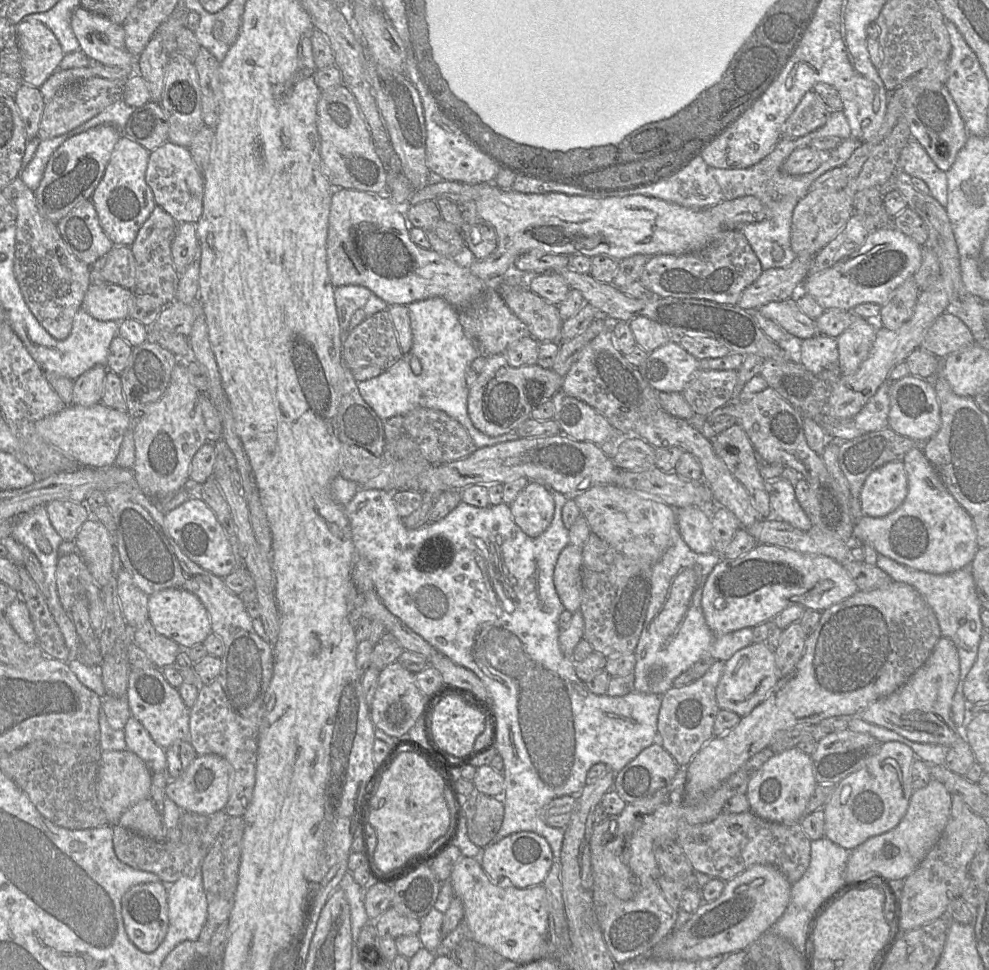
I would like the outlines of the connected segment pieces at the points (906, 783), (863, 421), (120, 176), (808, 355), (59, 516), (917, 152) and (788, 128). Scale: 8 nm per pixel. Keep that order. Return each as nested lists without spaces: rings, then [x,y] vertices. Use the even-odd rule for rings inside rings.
[[[898,741],[882,743],[878,753],[870,757],[863,767],[836,784],[833,794],[823,806],[825,837],[851,851],[868,838],[894,828],[905,815],[914,791],[910,772],[911,763],[914,759],[915,753],[908,745]]]
[[[890,381],[884,383],[862,410],[853,418],[856,427],[863,434],[888,428],[890,411]]]
[[[121,135],[112,151],[104,175],[91,195],[90,200],[100,226],[114,246],[130,247],[140,227],[156,205],[153,193],[145,182],[149,153],[138,143]]]
[[[818,334],[800,342],[799,362],[811,373],[818,375],[828,365],[838,363],[837,340]]]
[[[53,500],[45,508],[52,526],[64,541],[74,541],[83,523],[93,516],[84,502]]]
[[[911,139],[901,150],[898,169],[910,177],[923,180],[930,195],[943,207],[947,206],[947,176],[930,158],[924,147]]]
[[[814,90],[806,92],[783,124],[781,139],[796,139],[822,127],[831,116],[824,100]]]

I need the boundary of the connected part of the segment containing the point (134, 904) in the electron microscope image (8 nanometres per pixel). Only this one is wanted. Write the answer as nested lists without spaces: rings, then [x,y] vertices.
[[[152,882],[132,886],[122,897],[121,913],[133,945],[145,953],[153,952],[162,943],[168,930],[167,885]]]

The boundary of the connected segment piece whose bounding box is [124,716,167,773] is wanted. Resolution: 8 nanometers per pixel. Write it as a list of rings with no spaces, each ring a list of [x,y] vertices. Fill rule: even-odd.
[[[131,716],[124,727],[126,749],[136,754],[152,773],[166,772],[166,751],[157,745],[142,723]]]

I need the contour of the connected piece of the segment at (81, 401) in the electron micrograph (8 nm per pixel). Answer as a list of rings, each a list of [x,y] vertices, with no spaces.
[[[95,365],[74,380],[72,405],[90,407],[101,403],[106,365]]]

